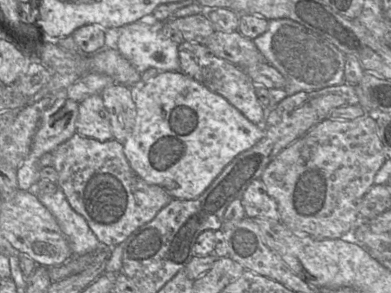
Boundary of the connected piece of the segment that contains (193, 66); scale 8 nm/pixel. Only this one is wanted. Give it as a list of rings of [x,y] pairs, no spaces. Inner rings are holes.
[[[183,41],[178,45],[179,72],[198,81],[209,90],[224,97],[231,105],[238,109],[248,120],[263,125],[267,109],[258,101],[256,84],[246,74],[244,69],[214,56],[203,44]]]

